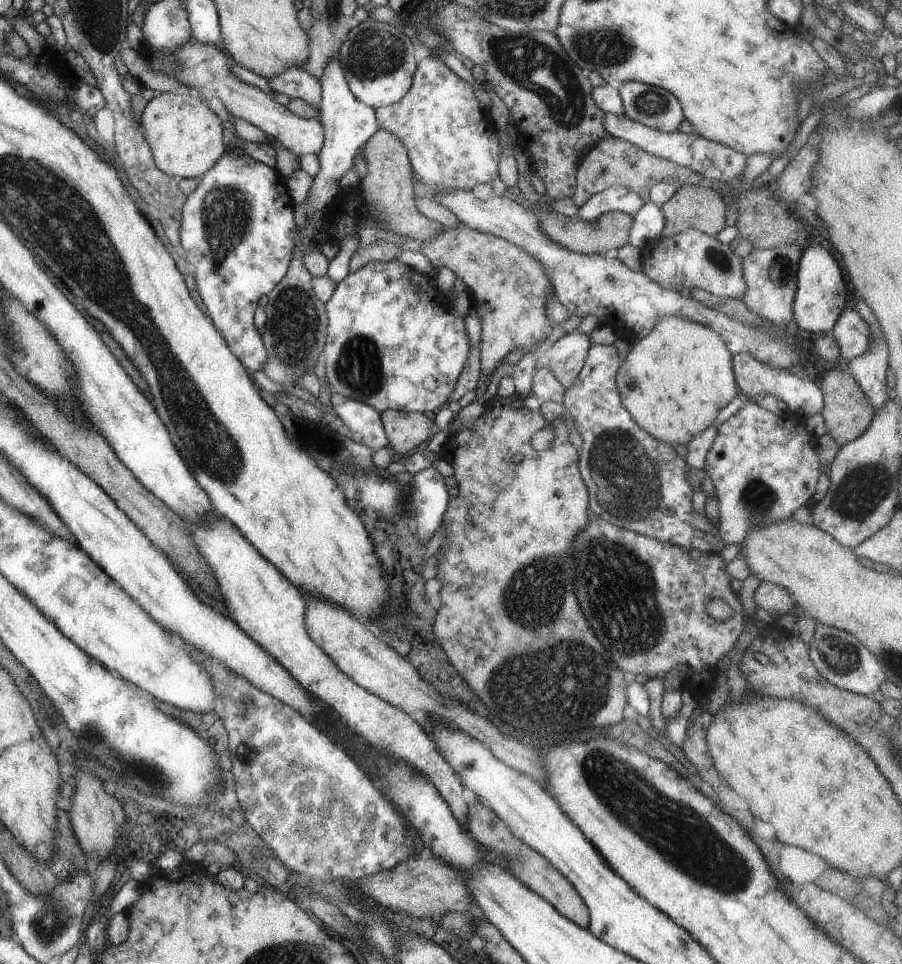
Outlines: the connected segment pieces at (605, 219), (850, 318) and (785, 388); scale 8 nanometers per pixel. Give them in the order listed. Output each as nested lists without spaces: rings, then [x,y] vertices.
[[[546,208],[534,212],[545,236],[561,248],[574,253],[593,254],[600,250],[620,249],[628,244],[626,240],[633,224],[633,217],[630,214],[619,211],[608,212],[595,222],[585,222],[579,217],[566,217]]]
[[[844,309],[831,332],[836,338],[840,356],[849,362],[868,353],[875,336],[864,318],[854,309]]]
[[[739,353],[733,356],[734,373],[737,386],[742,395],[752,400],[754,396],[775,396],[788,405],[788,409],[807,420],[810,416],[823,410],[823,395],[821,387],[810,375],[796,375],[788,369],[772,367],[760,362],[749,353]]]

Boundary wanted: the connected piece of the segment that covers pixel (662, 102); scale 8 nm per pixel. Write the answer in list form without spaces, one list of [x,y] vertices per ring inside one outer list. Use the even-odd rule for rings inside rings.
[[[637,81],[617,87],[629,120],[664,133],[677,131],[685,120],[682,104],[668,90]]]

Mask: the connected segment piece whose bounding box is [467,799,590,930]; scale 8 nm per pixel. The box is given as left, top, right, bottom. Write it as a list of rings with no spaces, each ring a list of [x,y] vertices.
[[[478,799],[477,804],[469,805],[467,830],[469,836],[494,853],[504,854],[513,876],[518,878],[531,892],[548,902],[561,916],[574,922],[581,929],[588,929],[590,925],[589,911],[574,886],[555,870],[538,852],[532,850],[525,843],[517,840],[506,827],[506,824]]]

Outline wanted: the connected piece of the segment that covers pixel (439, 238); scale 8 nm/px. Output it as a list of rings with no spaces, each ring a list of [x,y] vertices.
[[[463,223],[456,226],[446,227],[436,234],[422,238],[420,253],[424,255],[433,267],[447,267],[454,272],[454,277],[459,277],[469,289],[473,303],[473,312],[476,312],[482,323],[482,336],[480,336],[481,374],[479,379],[490,379],[501,361],[514,349],[526,348],[526,353],[535,351],[538,346],[550,335],[553,322],[546,319],[544,315],[546,296],[553,292],[553,285],[545,276],[542,264],[532,256],[526,254],[514,244],[502,238],[479,232],[469,228]]]

